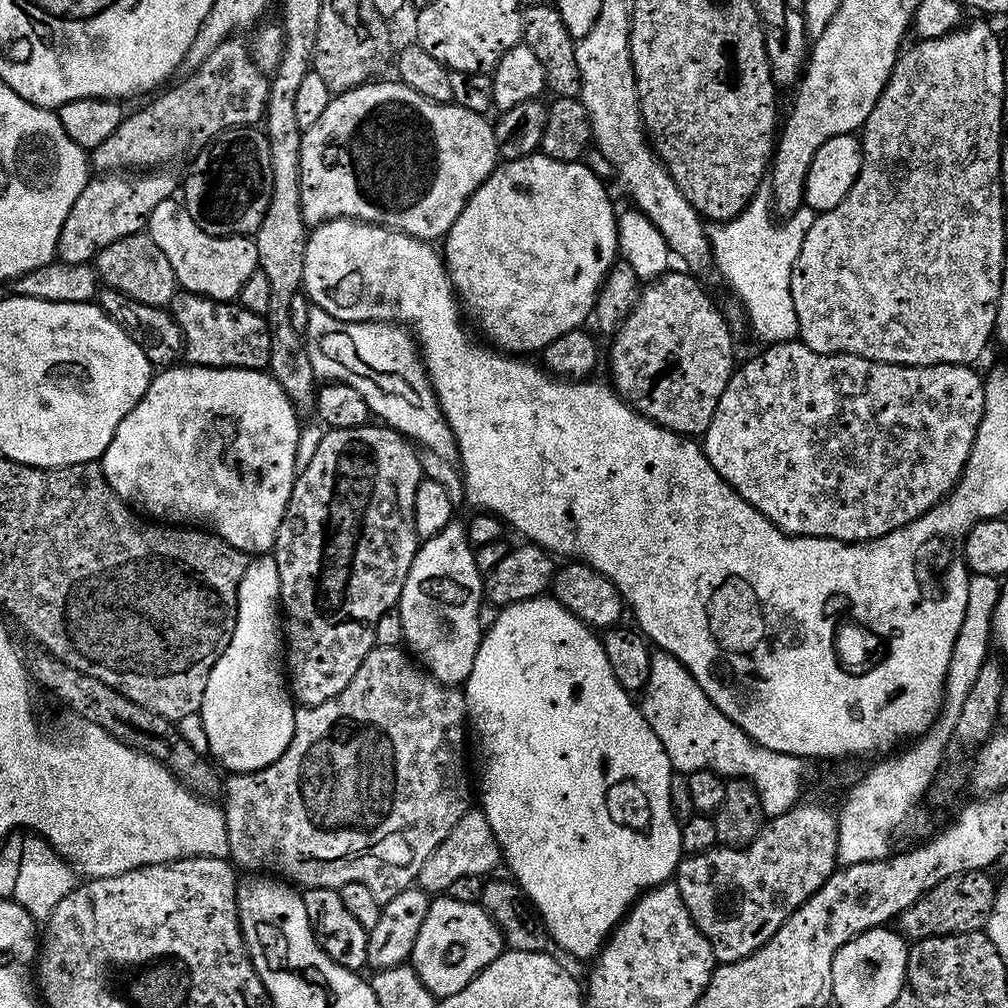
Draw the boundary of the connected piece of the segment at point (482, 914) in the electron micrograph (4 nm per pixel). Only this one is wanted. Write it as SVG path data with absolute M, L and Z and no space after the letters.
M444 894L429 903L426 922L422 922L422 931L418 934L418 942L410 957L410 964L416 977L437 1001L450 998L454 994L462 994L462 990L466 990L466 986L470 986L470 982L474 982L478 974L482 974L491 964L498 962L498 958L506 951L504 936L499 926L483 906L476 902L471 904L468 900L451 900L450 897L451 895Z

